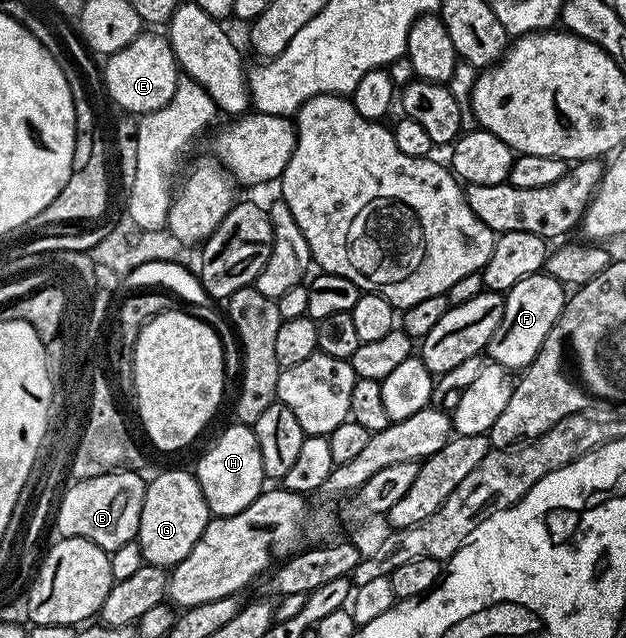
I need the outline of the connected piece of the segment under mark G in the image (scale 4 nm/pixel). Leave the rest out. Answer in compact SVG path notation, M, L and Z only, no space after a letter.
M192 470L189 471L165 471L162 475L157 475L152 480L148 480L143 497L143 513L139 521L136 543L141 547L141 552L145 558L146 564L151 567L163 567L172 569L177 566L187 553L199 541L203 529L208 525L211 518L211 512L207 501L203 497L203 489L197 483L197 476Z

